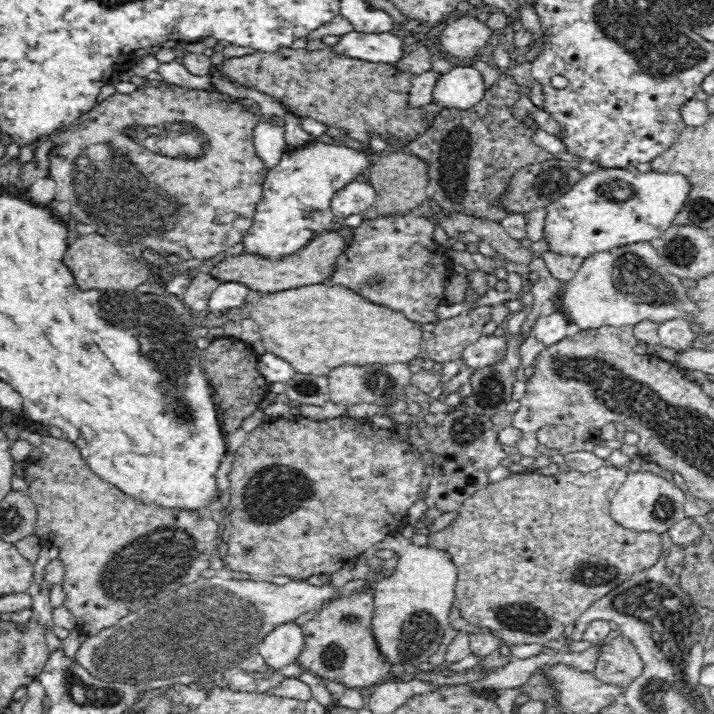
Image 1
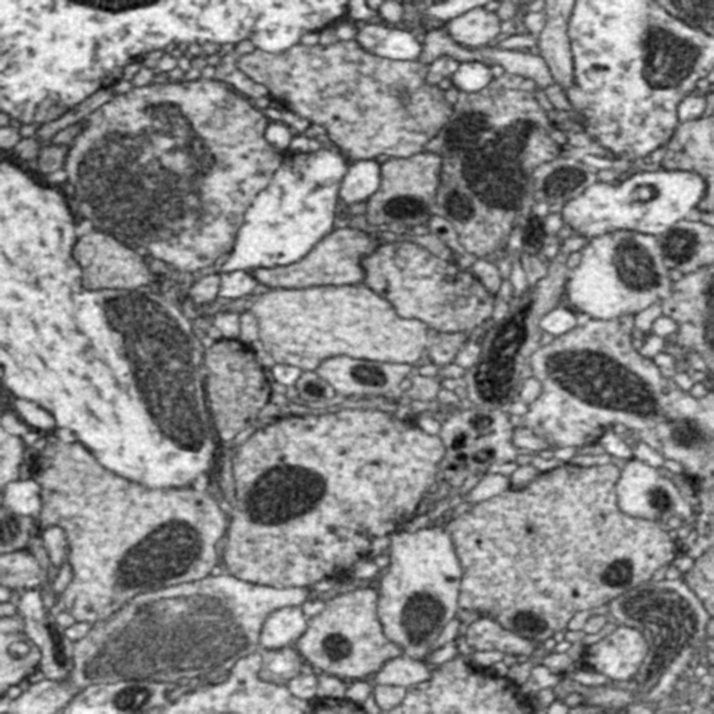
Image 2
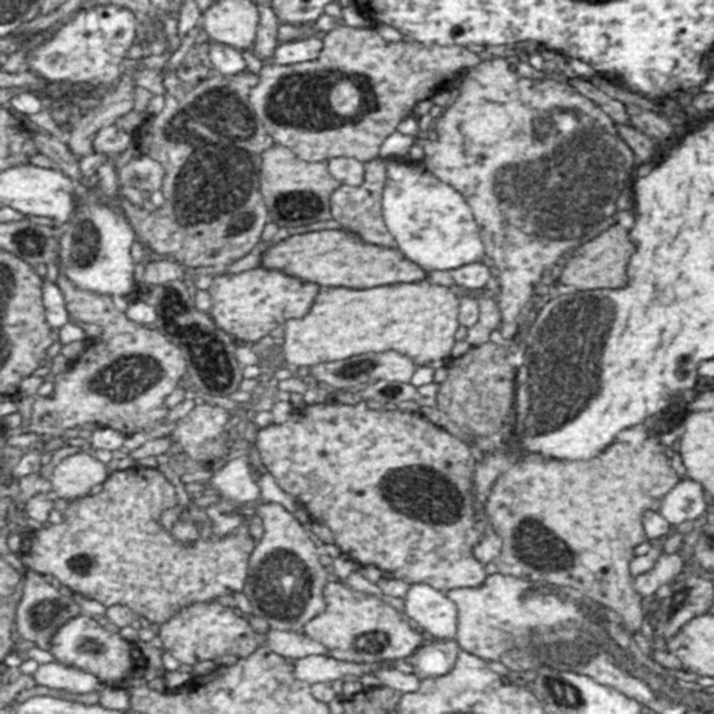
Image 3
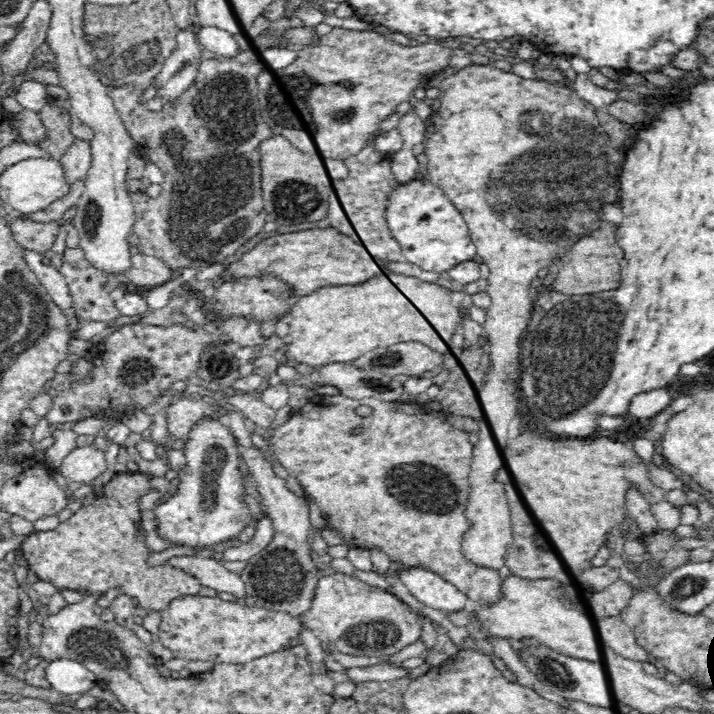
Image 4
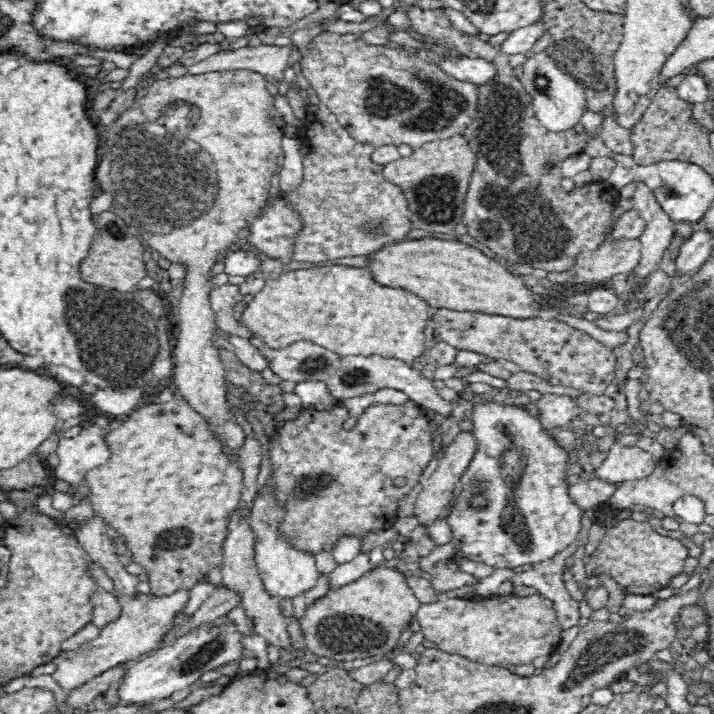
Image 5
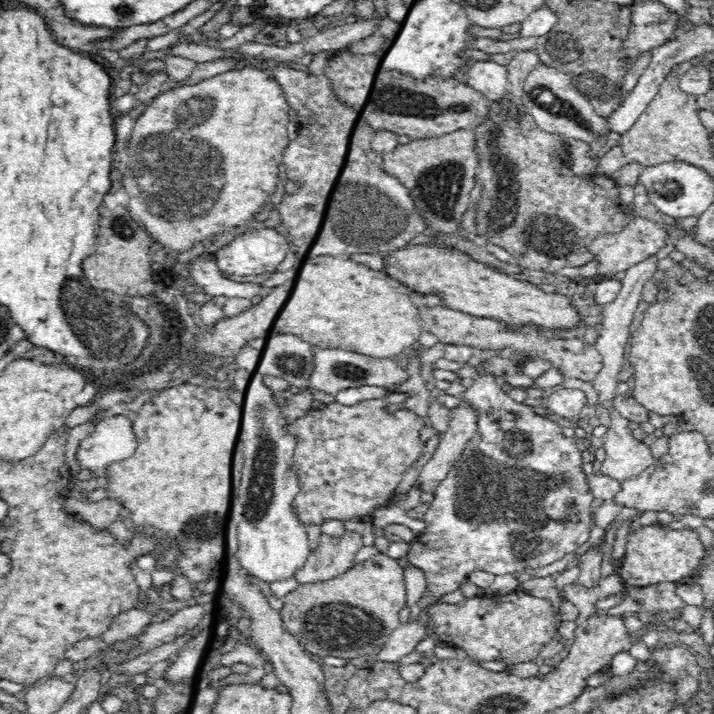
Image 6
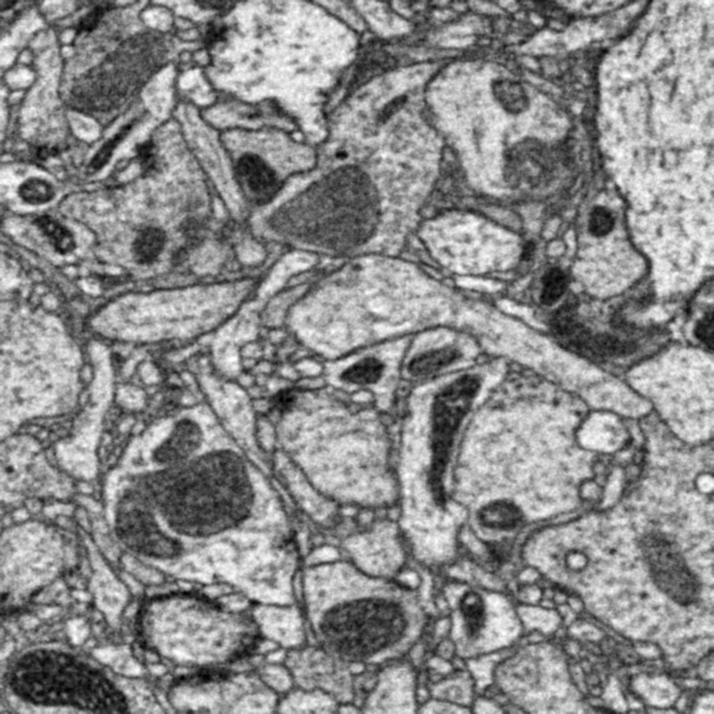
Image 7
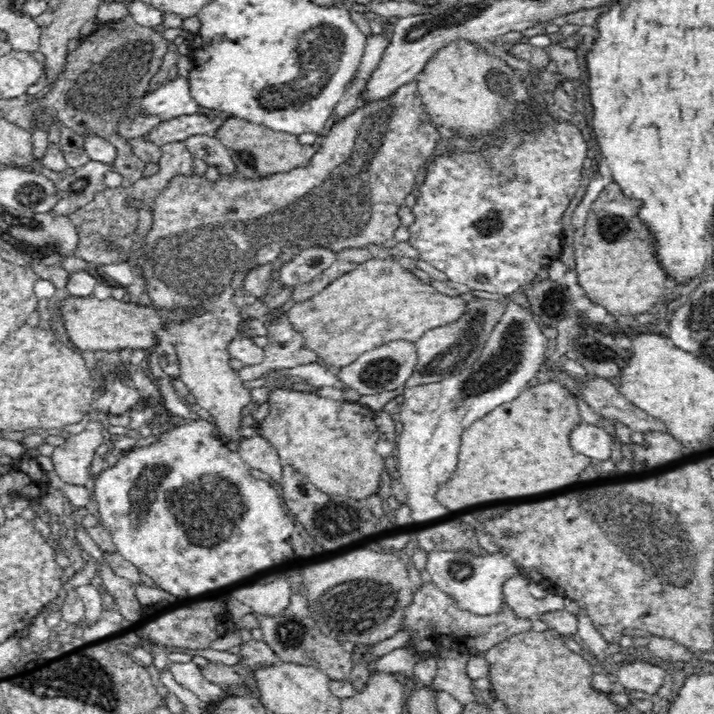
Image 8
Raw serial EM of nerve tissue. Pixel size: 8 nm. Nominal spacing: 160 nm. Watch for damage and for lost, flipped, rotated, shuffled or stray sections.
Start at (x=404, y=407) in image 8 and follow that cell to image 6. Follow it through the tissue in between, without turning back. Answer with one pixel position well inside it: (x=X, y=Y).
(x=271, y=543)

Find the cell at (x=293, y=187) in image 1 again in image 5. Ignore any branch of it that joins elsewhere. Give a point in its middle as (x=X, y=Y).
(x=273, y=230)

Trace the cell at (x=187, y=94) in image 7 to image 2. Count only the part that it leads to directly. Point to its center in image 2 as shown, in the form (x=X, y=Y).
(x=387, y=43)

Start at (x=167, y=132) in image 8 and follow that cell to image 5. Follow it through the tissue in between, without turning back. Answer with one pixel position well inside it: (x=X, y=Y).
(x=383, y=95)

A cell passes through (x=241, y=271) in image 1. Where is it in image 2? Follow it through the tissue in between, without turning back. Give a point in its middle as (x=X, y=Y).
(x=336, y=260)

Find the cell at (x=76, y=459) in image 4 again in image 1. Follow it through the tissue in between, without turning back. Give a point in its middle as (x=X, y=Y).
(x=645, y=502)

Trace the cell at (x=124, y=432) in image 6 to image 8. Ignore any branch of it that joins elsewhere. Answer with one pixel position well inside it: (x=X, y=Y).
(x=588, y=439)

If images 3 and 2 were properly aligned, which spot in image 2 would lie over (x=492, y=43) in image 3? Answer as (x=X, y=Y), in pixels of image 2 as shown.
(x=221, y=43)

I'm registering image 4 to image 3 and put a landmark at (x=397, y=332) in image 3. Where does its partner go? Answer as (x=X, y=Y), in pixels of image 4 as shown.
(x=402, y=329)

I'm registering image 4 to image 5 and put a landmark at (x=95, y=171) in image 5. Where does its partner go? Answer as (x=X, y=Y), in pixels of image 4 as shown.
(x=613, y=174)

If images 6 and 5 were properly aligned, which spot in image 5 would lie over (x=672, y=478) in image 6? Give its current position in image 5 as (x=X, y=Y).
(x=675, y=479)

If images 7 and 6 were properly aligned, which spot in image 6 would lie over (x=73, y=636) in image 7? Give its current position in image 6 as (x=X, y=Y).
(x=635, y=634)

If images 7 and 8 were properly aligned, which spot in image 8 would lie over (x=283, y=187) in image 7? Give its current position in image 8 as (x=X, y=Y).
(x=285, y=192)

